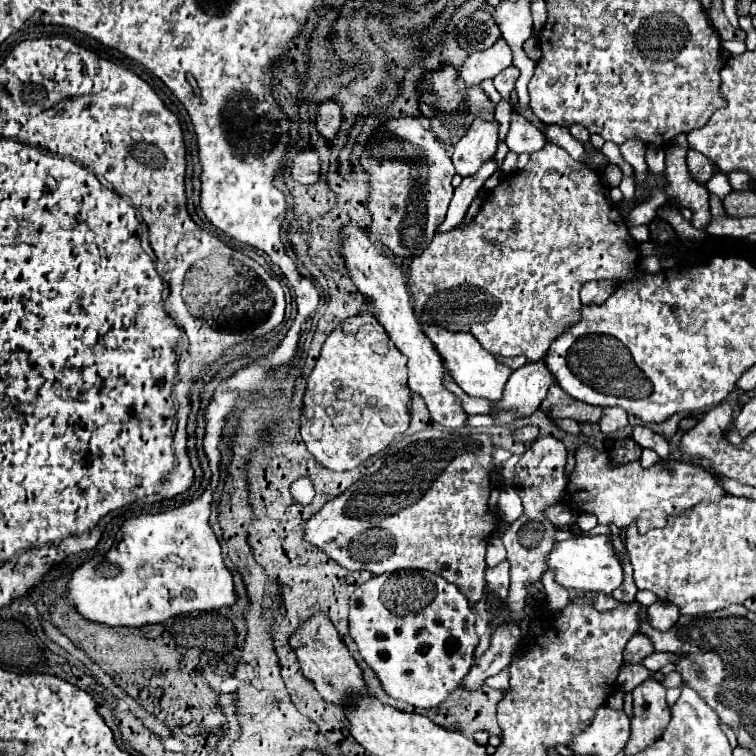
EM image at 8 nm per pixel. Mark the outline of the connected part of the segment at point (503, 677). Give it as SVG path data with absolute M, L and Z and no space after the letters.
M501 671L489 679L485 679L485 683L493 689L501 689L501 691L507 691L509 689L509 673L507 671Z

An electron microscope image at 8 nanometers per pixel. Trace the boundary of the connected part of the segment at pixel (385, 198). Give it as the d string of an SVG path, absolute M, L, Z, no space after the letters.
M407 117L383 125L383 129L373 135L373 141L369 141L367 149L359 157L359 163L371 173L371 239L381 241L397 257L419 255L429 247L451 201L451 177L455 167L445 147L431 131L423 129L419 119Z

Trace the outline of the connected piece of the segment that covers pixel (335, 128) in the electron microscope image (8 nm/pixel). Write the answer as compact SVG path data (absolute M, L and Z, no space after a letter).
M327 101L319 105L317 111L317 129L319 133L333 141L339 135L339 129L343 125L343 115L341 115L341 107L335 101Z

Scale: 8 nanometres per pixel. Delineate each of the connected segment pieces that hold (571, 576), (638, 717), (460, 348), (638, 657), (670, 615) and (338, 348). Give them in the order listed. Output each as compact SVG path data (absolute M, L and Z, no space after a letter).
M597 535L597 537L573 537L567 541L559 541L555 551L547 557L549 569L555 569L555 579L569 591L583 591L583 593L605 593L611 595L623 583L621 563L617 561L617 553L613 547L611 535Z
M655 679L643 681L639 687L631 691L631 695L633 695L633 719L625 755L639 753L641 749L655 743L663 735L671 713L665 703L665 687Z
M423 325L423 331L435 343L435 349L441 351L443 361L451 371L451 377L467 395L485 397L489 401L499 401L503 397L503 389L511 375L511 369L499 363L491 353L487 353L471 333L449 333L443 331L441 327L431 327L431 325Z
M637 633L629 639L625 651L623 651L623 659L625 663L641 663L647 655L651 655L655 649L653 645L649 643L649 639L645 639L645 635Z
M657 601L651 607L647 607L647 621L657 631L669 631L679 619L679 607L671 603Z
M371 313L337 325L323 343L303 397L301 437L317 463L333 471L349 471L403 435L411 421L407 380L407 358Z

